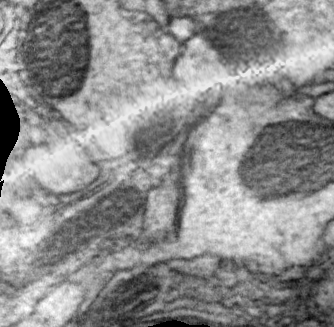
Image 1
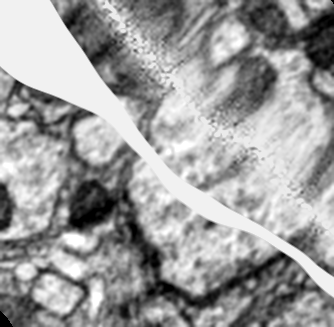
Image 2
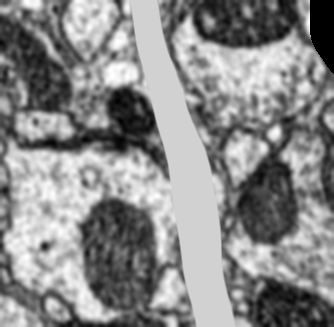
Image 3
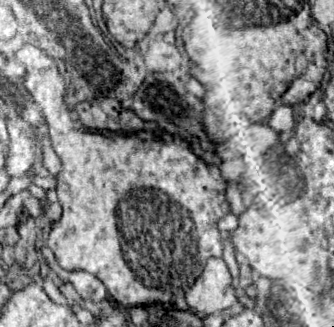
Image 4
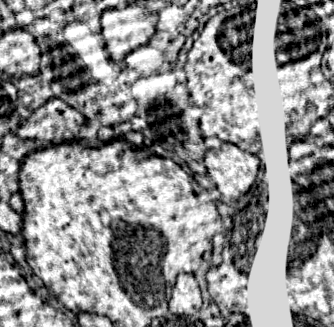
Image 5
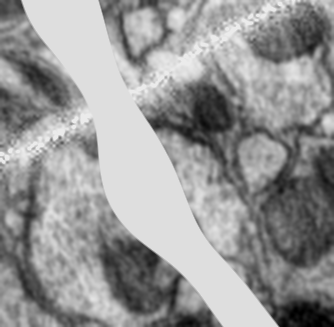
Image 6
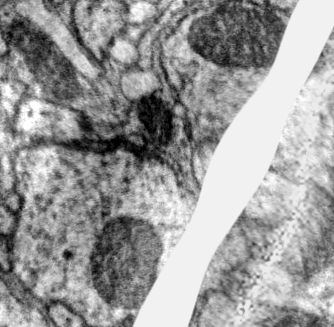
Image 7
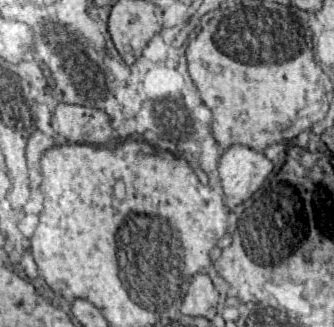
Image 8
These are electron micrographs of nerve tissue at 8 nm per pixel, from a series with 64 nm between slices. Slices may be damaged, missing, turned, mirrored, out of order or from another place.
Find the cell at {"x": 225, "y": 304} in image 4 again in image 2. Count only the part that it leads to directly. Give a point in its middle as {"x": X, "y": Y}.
{"x": 227, "y": 38}

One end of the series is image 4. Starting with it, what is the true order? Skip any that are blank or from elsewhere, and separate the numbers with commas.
4, 1, 3, 8, 7, 5, 6, 2

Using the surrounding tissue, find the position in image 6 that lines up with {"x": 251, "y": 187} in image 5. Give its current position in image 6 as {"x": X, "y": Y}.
{"x": 283, "y": 174}

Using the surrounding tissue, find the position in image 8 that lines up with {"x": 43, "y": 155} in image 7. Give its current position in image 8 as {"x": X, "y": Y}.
{"x": 67, "y": 155}

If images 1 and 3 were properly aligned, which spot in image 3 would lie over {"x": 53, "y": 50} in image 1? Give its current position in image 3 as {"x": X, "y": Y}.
{"x": 240, "y": 10}

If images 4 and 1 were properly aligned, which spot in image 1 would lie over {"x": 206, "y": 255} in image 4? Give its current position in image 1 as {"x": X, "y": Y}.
{"x": 312, "y": 114}

